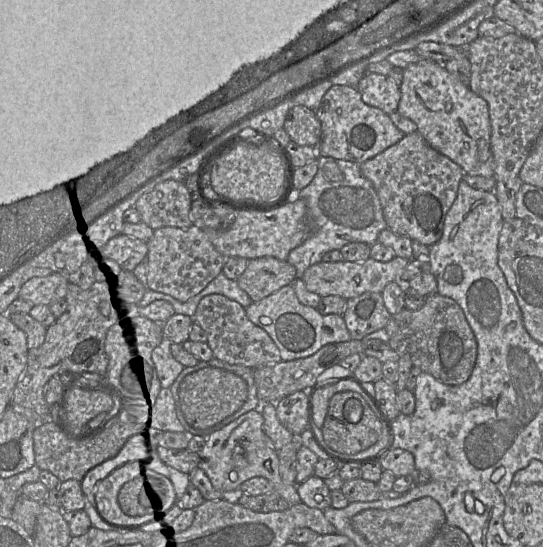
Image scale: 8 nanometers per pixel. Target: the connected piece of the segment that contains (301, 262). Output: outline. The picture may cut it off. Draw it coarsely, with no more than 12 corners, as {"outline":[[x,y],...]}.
{"outline":[[319,157],[298,192],[308,237],[287,258],[302,278],[325,253],[388,228],[354,162]]}

